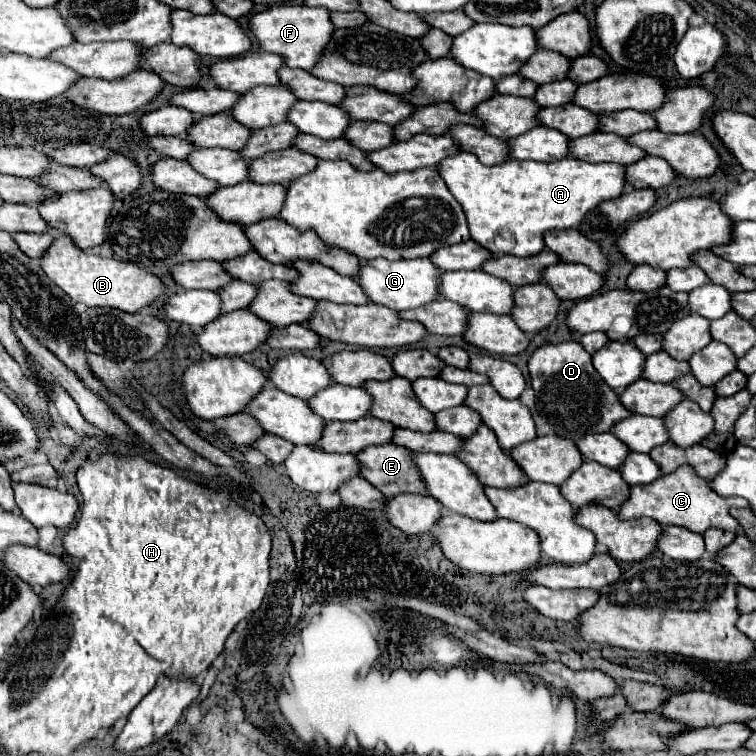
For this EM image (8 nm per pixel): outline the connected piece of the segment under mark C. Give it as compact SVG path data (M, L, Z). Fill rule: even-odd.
M682 465L670 475L662 475L654 483L648 485L634 485L630 489L628 501L620 507L618 517L622 519L638 519L638 517L650 517L658 521L660 525L680 525L694 533L704 533L708 529L722 529L732 531L736 535L744 535L744 529L740 523L730 515L730 505L724 497L716 495L706 479L698 477L694 467Z

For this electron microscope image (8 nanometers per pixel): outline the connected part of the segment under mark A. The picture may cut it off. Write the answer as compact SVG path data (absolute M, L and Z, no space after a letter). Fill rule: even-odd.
M458 153L438 165L450 193L462 203L470 237L494 255L532 257L546 251L544 233L578 227L584 215L604 201L624 195L626 167L618 163L588 163L564 157L552 163L508 159L502 165L482 165L474 153Z

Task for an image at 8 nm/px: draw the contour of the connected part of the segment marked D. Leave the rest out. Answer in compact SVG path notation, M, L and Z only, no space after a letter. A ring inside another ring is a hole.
M578 341L538 347L528 361L528 369L532 389L536 391L538 415L564 439L578 441L590 433L612 431L618 421L632 415L594 369L592 355Z

